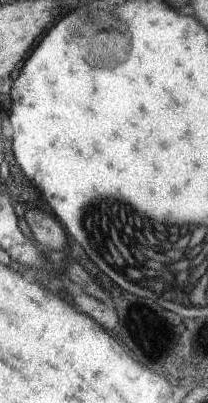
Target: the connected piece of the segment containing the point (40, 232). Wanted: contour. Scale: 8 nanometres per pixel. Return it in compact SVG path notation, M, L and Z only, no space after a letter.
M31 208L25 213L25 220L37 242L45 244L46 250L61 250L67 244L68 234L63 225L53 216L39 208Z

